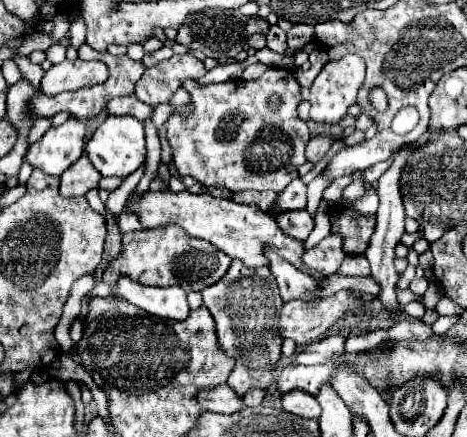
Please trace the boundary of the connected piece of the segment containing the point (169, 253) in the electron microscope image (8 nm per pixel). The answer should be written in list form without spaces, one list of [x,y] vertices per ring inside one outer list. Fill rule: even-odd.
[[[171,226],[169,230],[141,230],[129,232],[123,236],[121,254],[109,264],[103,274],[107,284],[115,284],[117,278],[129,276],[131,280],[145,286],[173,286],[181,284],[187,292],[203,290],[213,282],[221,280],[225,270],[229,268],[231,258],[225,258],[221,250],[217,250],[209,242],[201,242],[199,238],[189,238],[179,226]]]

